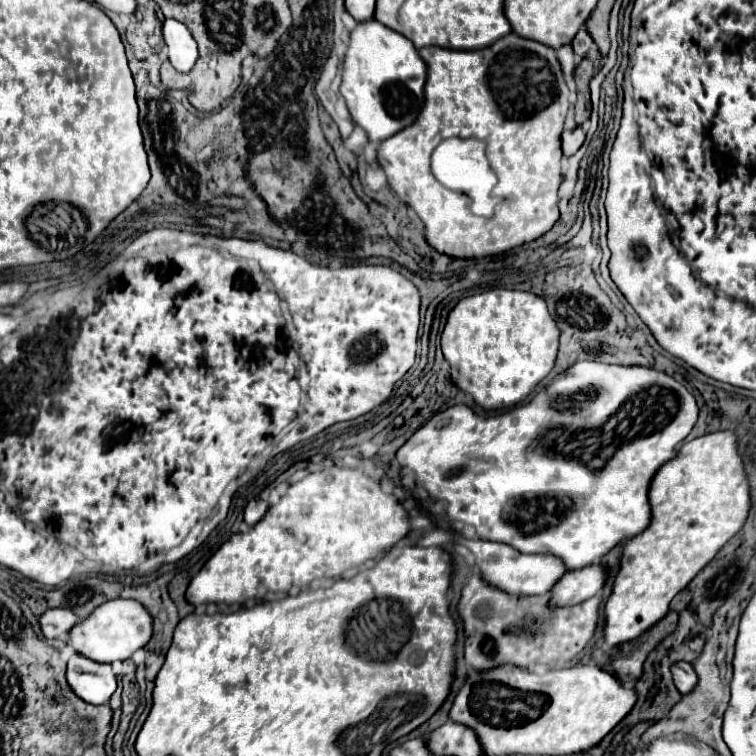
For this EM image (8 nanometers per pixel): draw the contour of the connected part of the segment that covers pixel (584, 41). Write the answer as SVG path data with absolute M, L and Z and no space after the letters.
M582 27L580 33L578 33L578 35L574 37L574 41L572 41L572 49L574 49L574 53L576 53L578 57L584 57L592 45L594 45L592 37L590 37L590 35L586 33L586 29Z

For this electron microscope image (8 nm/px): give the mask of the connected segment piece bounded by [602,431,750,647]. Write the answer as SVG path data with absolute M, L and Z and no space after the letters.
M730 431L710 433L684 443L652 477L648 489L650 525L624 543L620 569L610 597L604 601L604 641L620 645L642 635L662 615L672 597L714 559L718 549L736 535L750 509L750 493Z

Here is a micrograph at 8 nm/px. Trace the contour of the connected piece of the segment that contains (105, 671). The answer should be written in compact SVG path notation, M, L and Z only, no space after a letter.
M76 653L68 661L66 681L72 691L90 705L104 705L116 691L116 677L110 665L86 661Z

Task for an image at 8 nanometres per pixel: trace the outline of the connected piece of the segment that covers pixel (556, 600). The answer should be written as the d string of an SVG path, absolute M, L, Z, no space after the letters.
M590 565L586 569L564 573L558 583L550 589L550 607L578 605L598 593L604 585L606 571L600 565Z

